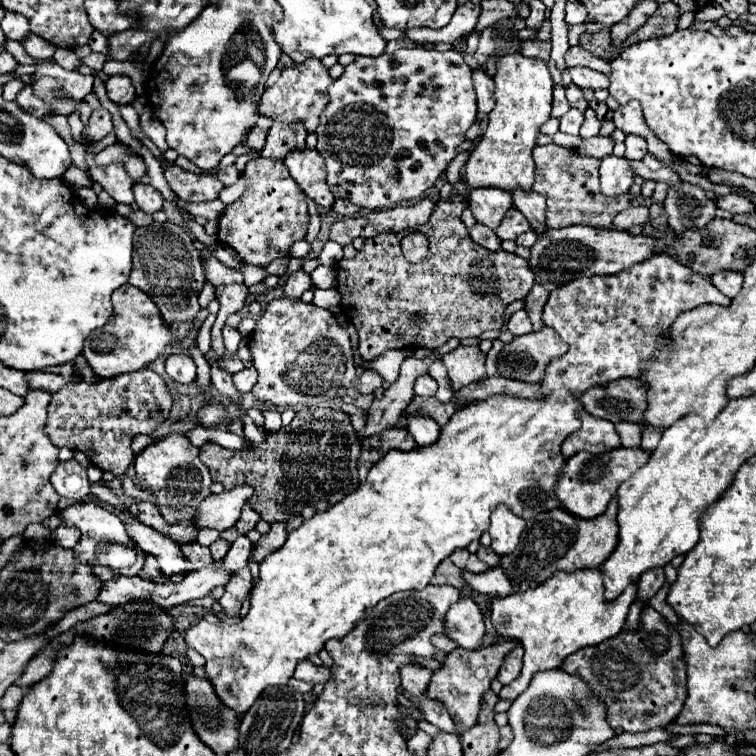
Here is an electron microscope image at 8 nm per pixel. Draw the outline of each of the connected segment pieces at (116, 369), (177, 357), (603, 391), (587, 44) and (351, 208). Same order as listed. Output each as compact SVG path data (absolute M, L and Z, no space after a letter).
M124 284L112 294L112 304L114 314L108 324L96 328L96 332L84 340L82 348L84 358L100 378L114 378L124 372L136 372L154 362L174 342L174 328L164 324L160 310L146 296L146 292L134 288L132 284Z
M176 352L166 360L166 374L180 384L188 384L196 378L196 364L188 352Z
M636 378L616 380L606 388L592 388L580 396L586 412L592 416L618 422L632 422L640 428L648 428L644 412L648 408L648 386Z
M604 28L604 32L596 32L596 34L584 32L580 36L580 46L586 48L588 52L592 52L594 56L606 58L606 60L612 60L618 54L618 50L612 52L612 48L608 48L610 46L610 34L606 28Z
M336 200L330 210L336 212L336 214L340 214L340 216L354 216L354 214L360 212L360 208L356 204L348 202L348 200Z

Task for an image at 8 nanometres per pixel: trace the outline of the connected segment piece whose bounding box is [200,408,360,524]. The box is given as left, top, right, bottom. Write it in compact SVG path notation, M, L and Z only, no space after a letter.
M304 408L296 414L292 424L324 424L324 430L320 434L314 434L282 428L280 432L268 434L264 444L250 444L240 452L226 450L210 442L200 450L200 460L208 464L212 480L222 482L224 490L230 490L238 484L248 484L256 490L254 498L250 498L248 504L260 514L262 520L270 524L288 522L306 506L312 506L316 512L328 510L360 486L356 464L360 456L360 438L356 436L350 416L344 410Z

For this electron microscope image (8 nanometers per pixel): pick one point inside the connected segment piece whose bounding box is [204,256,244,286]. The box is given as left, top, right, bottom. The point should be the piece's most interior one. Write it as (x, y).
(216, 274)

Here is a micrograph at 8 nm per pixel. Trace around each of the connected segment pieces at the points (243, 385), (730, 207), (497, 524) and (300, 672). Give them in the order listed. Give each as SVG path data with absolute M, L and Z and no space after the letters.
M253 366L244 368L244 370L236 372L236 376L234 376L234 386L236 386L238 392L244 392L244 394L246 394L246 392L250 392L248 388L253 388L254 384L256 384L257 378L258 374Z
M740 194L718 196L716 206L718 206L718 208L724 208L724 210L728 210L728 212L732 212L732 214L742 214L742 212L752 212L752 210L754 210L754 204L752 204L748 198L740 196Z
M498 506L492 512L492 524L490 524L490 536L492 536L492 548L496 554L506 556L516 548L520 542L520 536L524 532L524 520L516 514L512 514L506 506Z
M302 660L298 666L296 666L296 672L294 672L294 678L296 680L304 680L304 682L326 682L330 678L330 670L326 666L316 666L312 664L310 660Z

